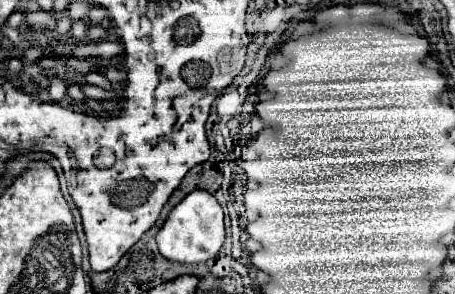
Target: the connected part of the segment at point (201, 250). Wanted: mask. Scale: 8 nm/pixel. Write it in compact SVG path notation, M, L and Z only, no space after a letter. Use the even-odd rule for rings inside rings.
M193 190L187 194L169 214L163 228L157 234L159 252L179 264L201 264L213 260L223 246L225 240L225 224L223 224L223 210L219 202L207 190Z

